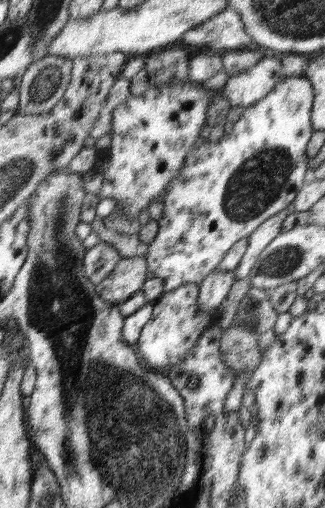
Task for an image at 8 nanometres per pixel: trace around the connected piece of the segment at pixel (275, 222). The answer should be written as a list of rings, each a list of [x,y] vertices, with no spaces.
[[[291,206],[285,210],[281,210],[279,214],[272,215],[271,218],[266,219],[253,233],[248,237],[248,248],[243,254],[240,265],[235,269],[235,280],[243,279],[248,276],[258,260],[259,254],[279,235],[282,231],[283,220],[292,211]]]

